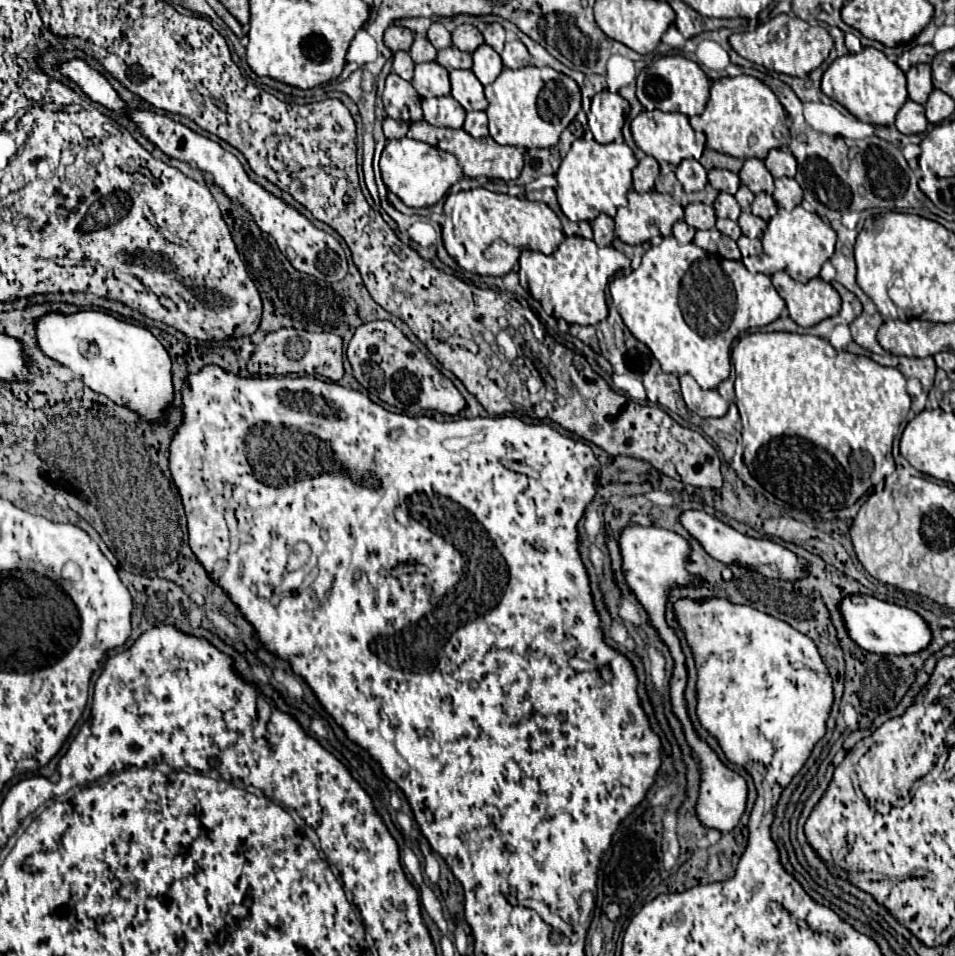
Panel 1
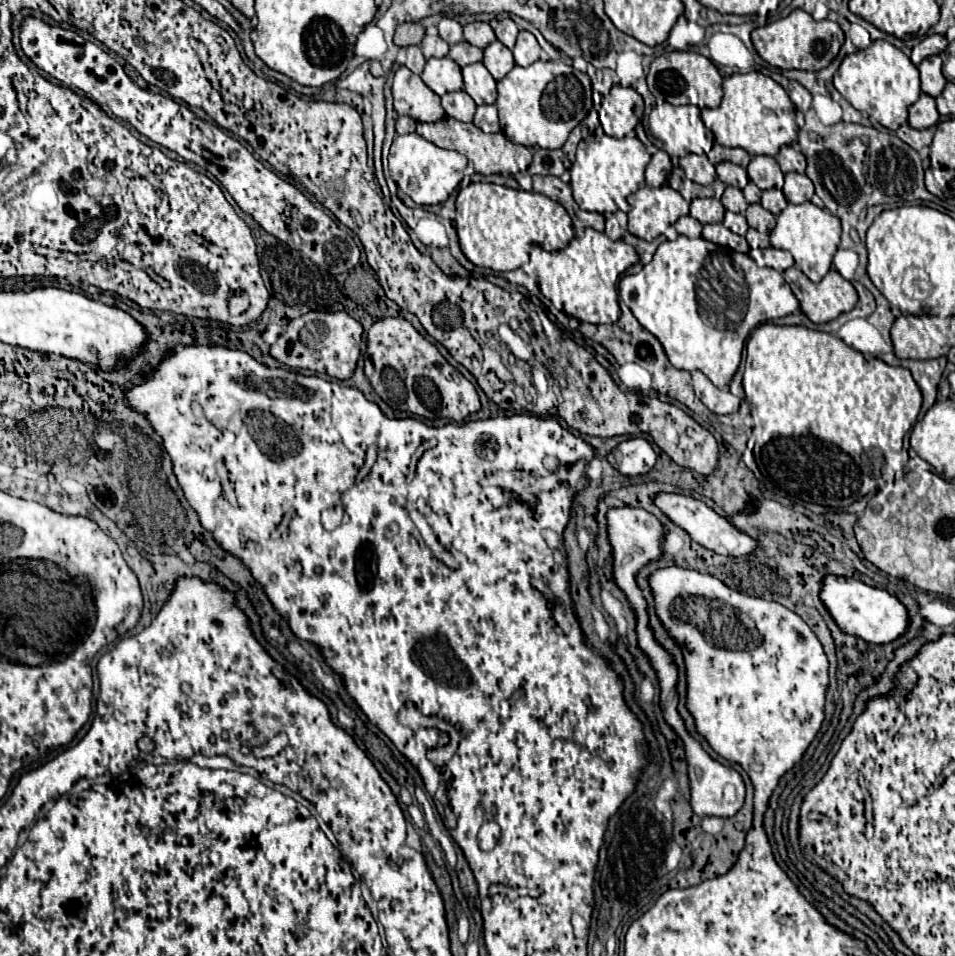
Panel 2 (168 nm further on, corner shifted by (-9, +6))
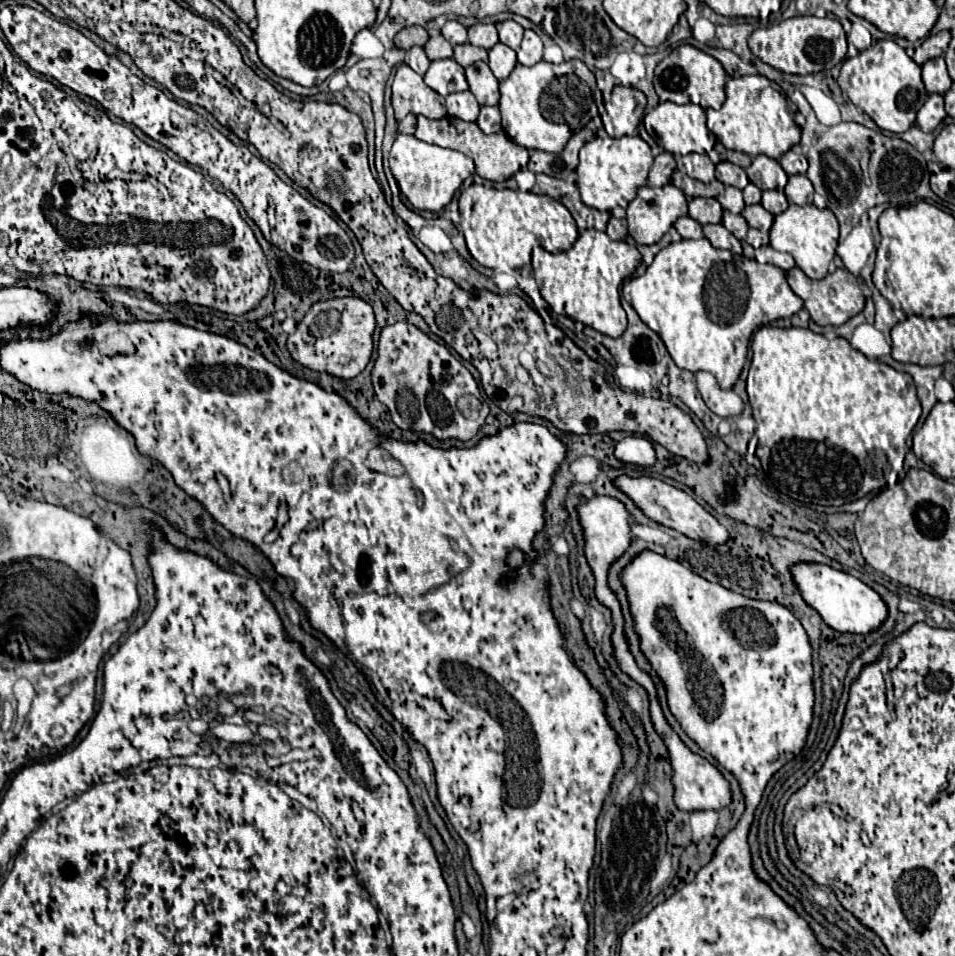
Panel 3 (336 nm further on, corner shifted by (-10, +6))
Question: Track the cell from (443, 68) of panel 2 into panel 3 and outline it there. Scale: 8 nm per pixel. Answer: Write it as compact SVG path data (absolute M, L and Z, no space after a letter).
M434 60L424 76L424 82L436 90L440 96L448 96L452 92L468 90L468 82L464 76L464 68L454 60Z

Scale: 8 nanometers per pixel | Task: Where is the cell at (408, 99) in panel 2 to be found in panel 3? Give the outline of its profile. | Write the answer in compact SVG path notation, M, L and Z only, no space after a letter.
M406 64L396 70L392 82L392 106L396 120L402 120L408 114L424 114L432 120L446 116L444 98L438 92L432 92L432 88L424 84L424 78Z

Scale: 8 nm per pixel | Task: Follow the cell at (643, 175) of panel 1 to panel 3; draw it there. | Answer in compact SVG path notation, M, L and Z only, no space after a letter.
M662 152L654 158L654 166L648 176L648 186L664 186L670 182L670 176L676 168L676 162L670 152Z

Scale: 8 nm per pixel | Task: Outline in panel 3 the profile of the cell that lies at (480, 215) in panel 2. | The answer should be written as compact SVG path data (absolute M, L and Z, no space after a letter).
M472 184L460 194L460 232L466 238L470 254L486 268L506 270L530 264L534 242L544 250L558 254L578 238L576 222L568 208L550 196L520 190L496 190Z

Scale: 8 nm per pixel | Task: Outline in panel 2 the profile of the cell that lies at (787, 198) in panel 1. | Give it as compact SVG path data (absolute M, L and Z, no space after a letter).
M789 172L785 174L785 186L783 186L783 194L787 196L787 200L791 204L801 204L811 200L813 196L813 182L799 172Z

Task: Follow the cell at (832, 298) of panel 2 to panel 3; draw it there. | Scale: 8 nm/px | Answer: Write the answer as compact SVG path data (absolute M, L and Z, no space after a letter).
M792 268L786 272L786 278L788 278L788 284L794 290L794 294L798 294L804 300L804 308L810 312L810 318L818 326L826 326L826 324L842 326L852 316L856 316L858 312L864 310L866 298L860 290L860 278L852 276L852 272L848 272L846 268L836 268L822 280L812 280L800 268Z

